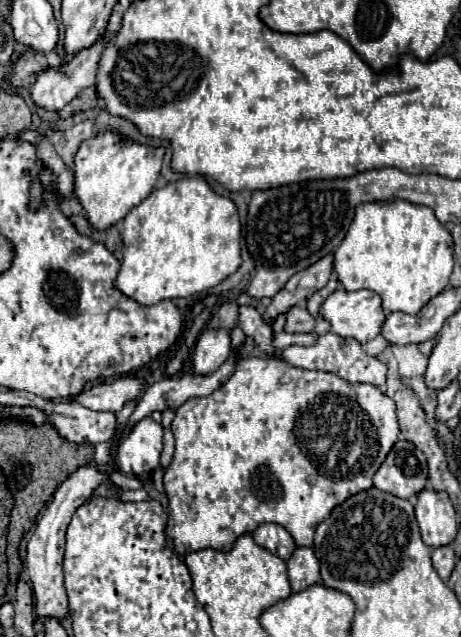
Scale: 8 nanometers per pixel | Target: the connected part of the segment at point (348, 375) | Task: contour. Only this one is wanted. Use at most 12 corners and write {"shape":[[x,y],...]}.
{"shape":[[334,333],[290,345],[294,367],[334,373],[350,383],[386,383],[386,363],[356,339]]}

